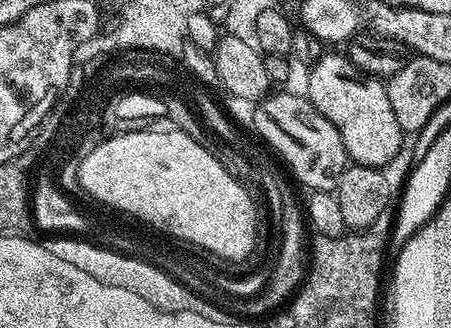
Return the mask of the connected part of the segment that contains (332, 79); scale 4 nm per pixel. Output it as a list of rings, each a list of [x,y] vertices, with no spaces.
[[[345,55],[320,57],[306,80],[304,92],[311,106],[332,122],[353,163],[385,169],[386,163],[401,150],[404,133],[396,122],[396,114],[392,114],[385,83],[359,72]]]

